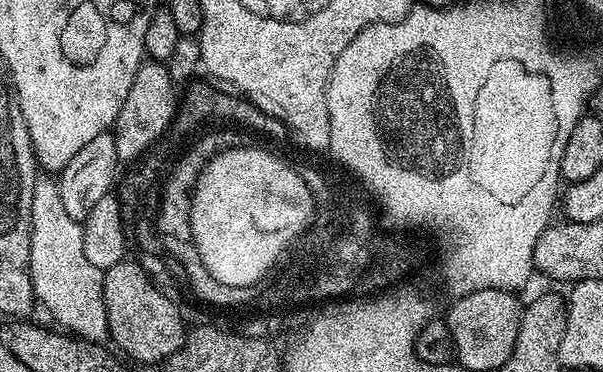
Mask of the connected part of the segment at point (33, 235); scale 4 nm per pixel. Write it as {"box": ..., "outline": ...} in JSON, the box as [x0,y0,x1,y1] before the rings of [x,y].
{"box":[28,178,110,344],"outline":[[[37,178],[30,225],[28,272],[39,306],[44,306],[61,323],[59,326],[65,332],[88,343],[107,344],[110,336],[104,300],[104,272],[90,265],[86,252],[82,250],[83,226],[77,219],[70,217],[70,213],[66,213],[62,206],[60,184],[55,178]]]}

